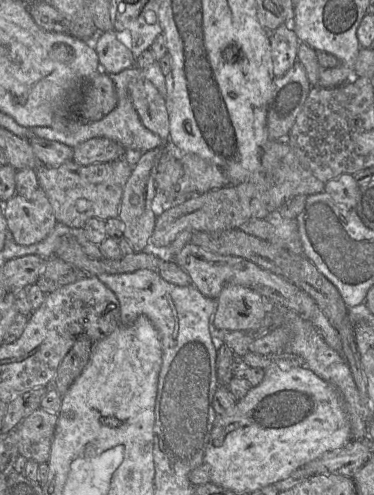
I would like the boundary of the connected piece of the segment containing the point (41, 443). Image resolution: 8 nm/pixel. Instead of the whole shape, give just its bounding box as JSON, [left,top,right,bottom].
[16,408,58,464]

